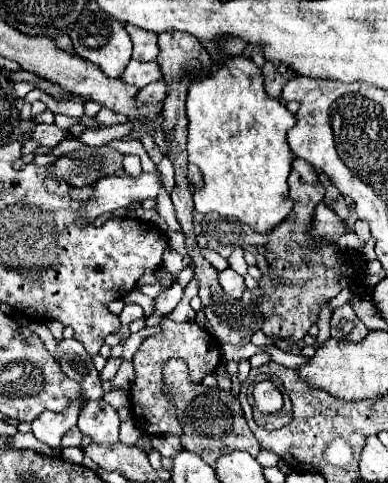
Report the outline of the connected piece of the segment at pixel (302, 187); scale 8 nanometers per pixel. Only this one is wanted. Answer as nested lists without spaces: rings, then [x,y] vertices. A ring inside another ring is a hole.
[[[294,159],[288,185],[290,197],[296,205],[292,213],[286,217],[286,221],[280,223],[272,233],[268,233],[266,259],[272,269],[272,277],[264,275],[262,279],[258,279],[262,297],[256,305],[264,317],[262,331],[268,337],[300,341],[308,333],[308,329],[318,321],[320,307],[328,303],[332,297],[336,297],[342,289],[350,289],[356,295],[366,293],[366,297],[372,297],[372,287],[368,285],[368,275],[364,275],[367,262],[361,257],[362,254],[356,251],[338,251],[334,243],[306,235],[312,227],[314,209],[324,199],[324,187],[318,179],[316,169],[302,159]],[[316,241],[320,241],[320,247],[328,245],[328,249],[310,249]]]

